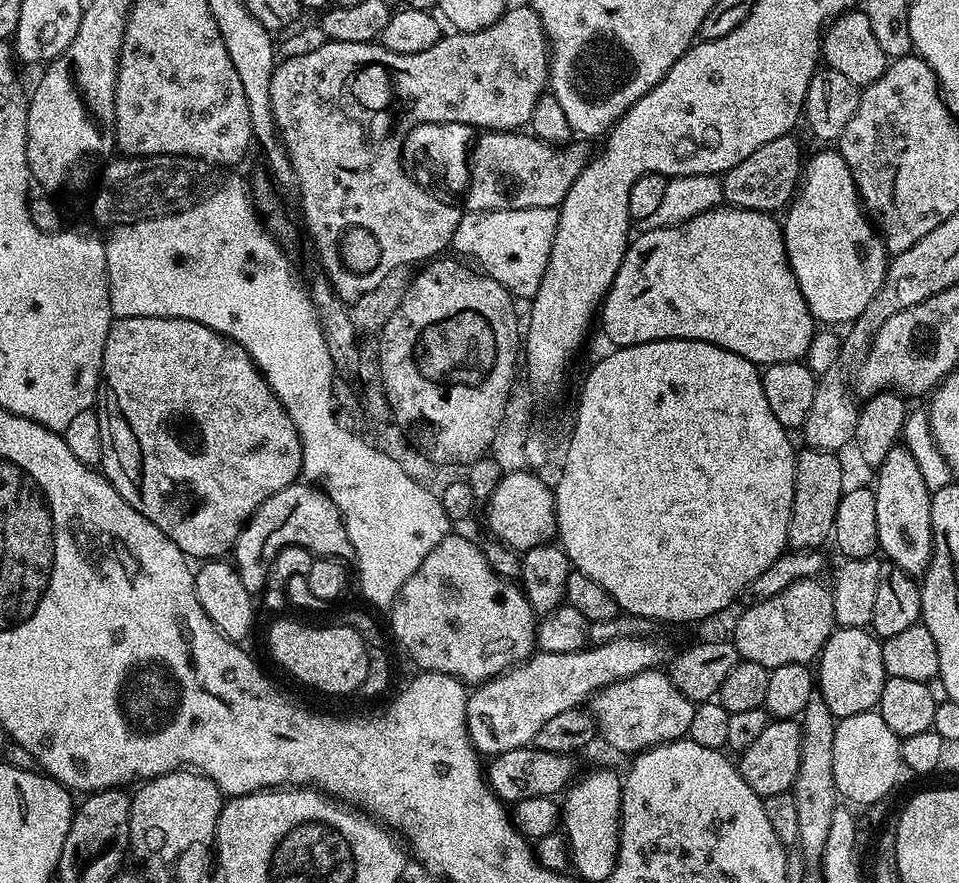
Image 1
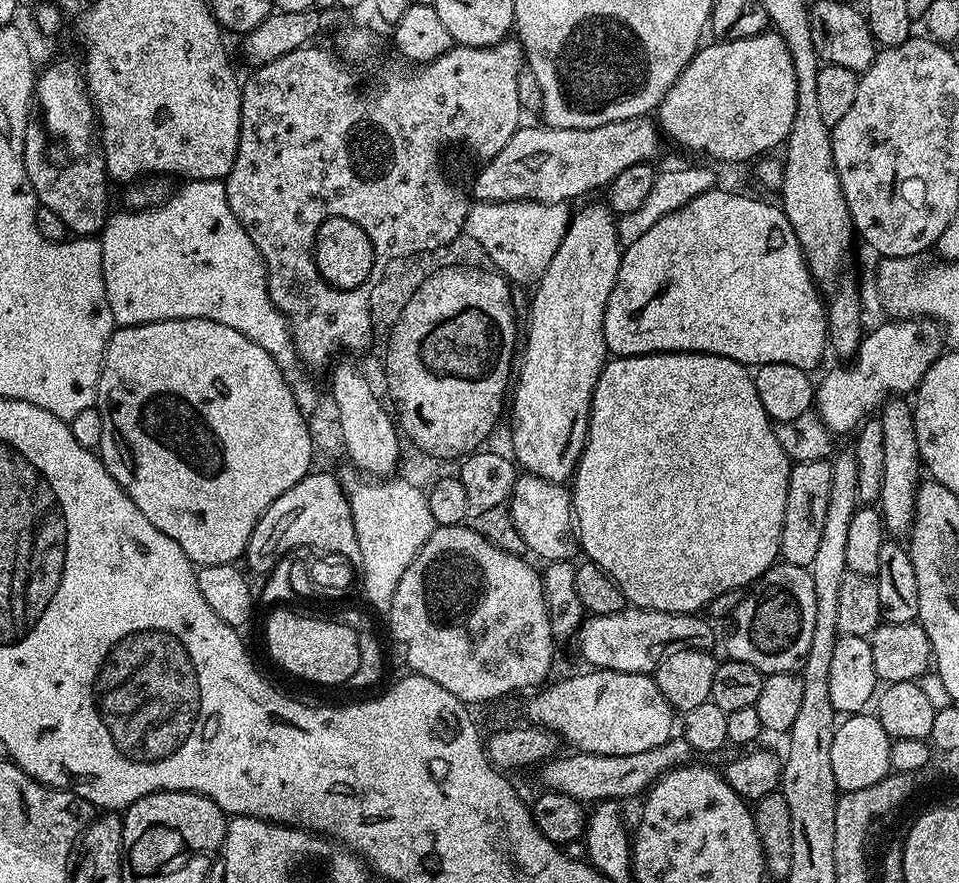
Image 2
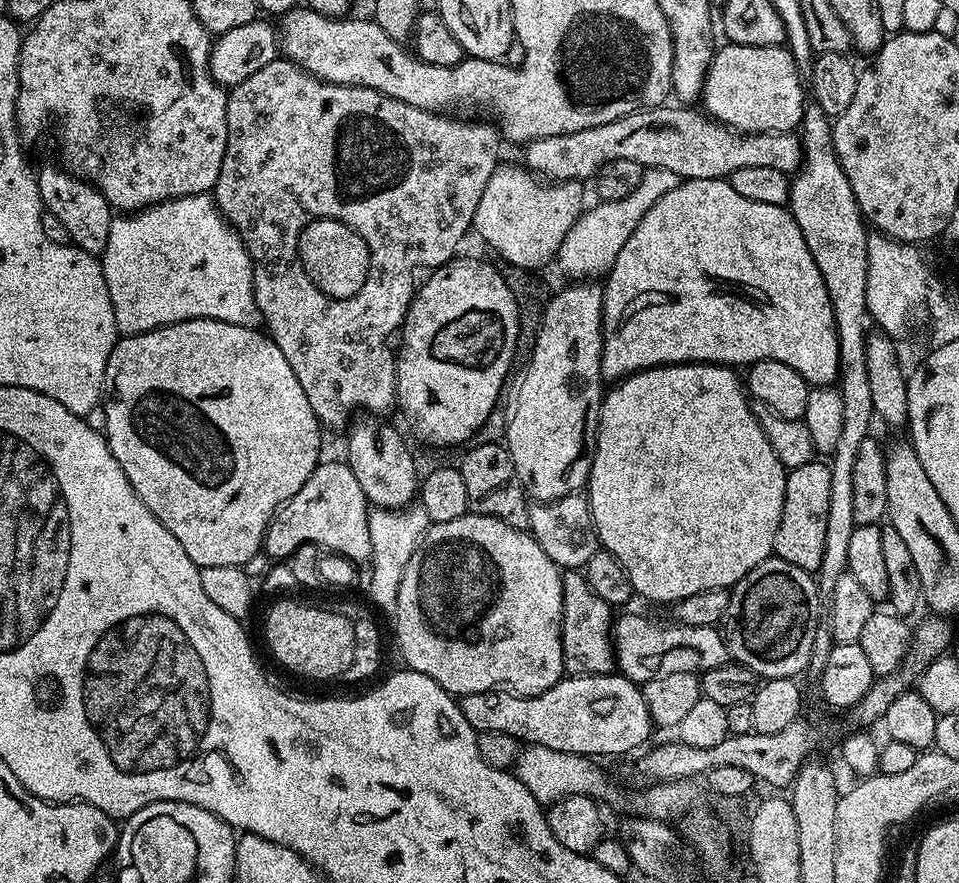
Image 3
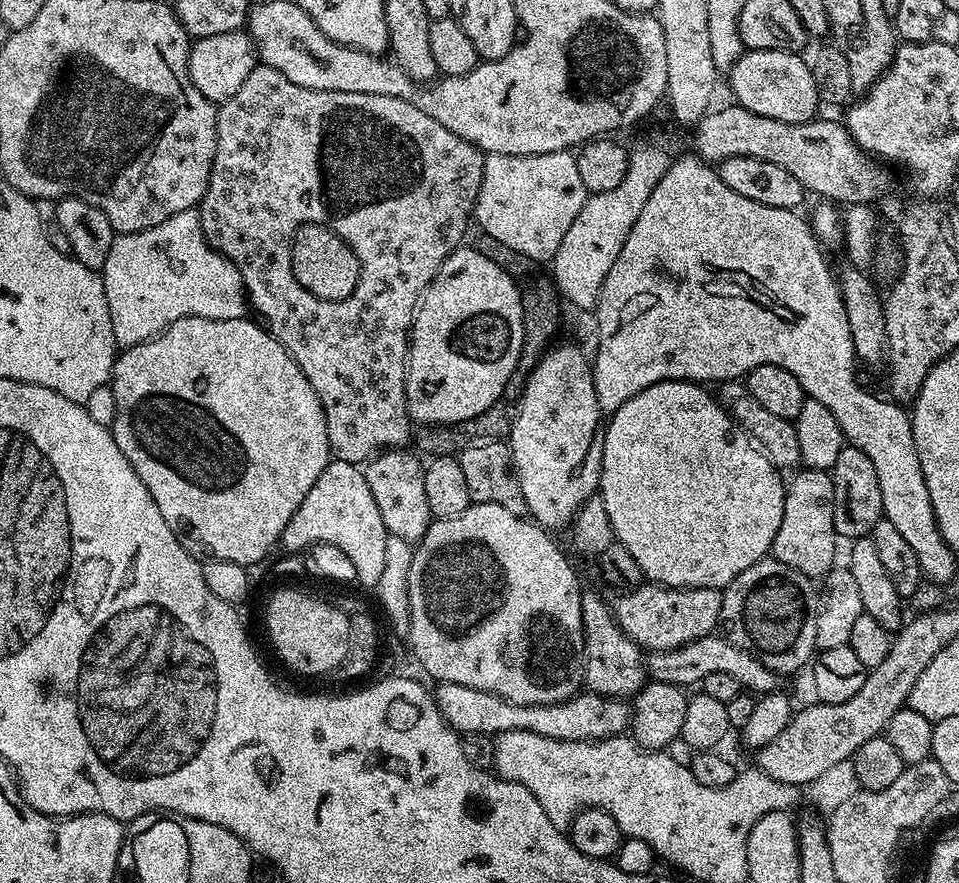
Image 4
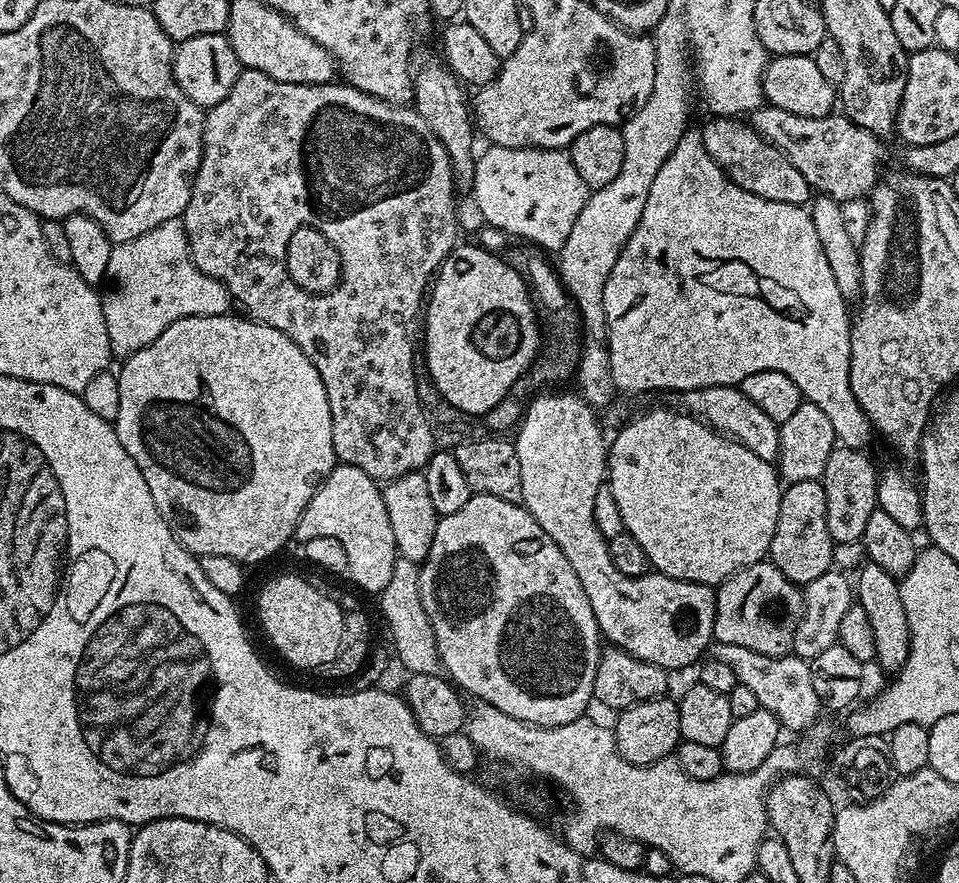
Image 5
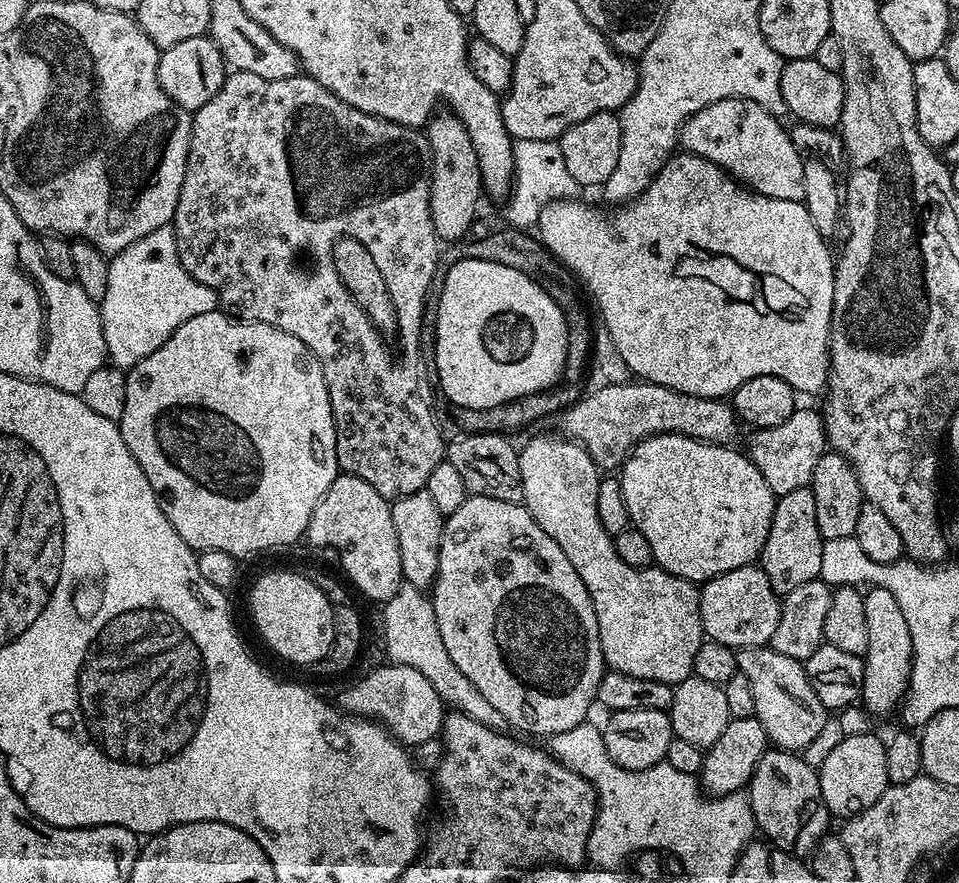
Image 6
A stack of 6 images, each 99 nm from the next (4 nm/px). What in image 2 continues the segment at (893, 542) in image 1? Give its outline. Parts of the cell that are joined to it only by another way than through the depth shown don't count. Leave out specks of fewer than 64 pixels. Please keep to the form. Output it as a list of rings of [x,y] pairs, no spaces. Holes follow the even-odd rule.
[[[889,398],[878,412],[883,447],[882,490],[878,511],[884,517],[885,533],[892,538],[904,538],[911,533],[916,509],[916,491],[922,483],[922,461],[918,450],[918,434],[914,430],[913,405],[904,400],[907,399]]]

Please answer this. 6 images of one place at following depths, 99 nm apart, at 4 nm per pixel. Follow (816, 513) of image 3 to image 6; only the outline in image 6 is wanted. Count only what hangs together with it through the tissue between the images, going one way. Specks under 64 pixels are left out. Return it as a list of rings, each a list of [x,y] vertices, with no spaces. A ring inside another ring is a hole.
[[[811,487],[790,490],[790,494],[776,501],[770,534],[766,534],[766,542],[758,557],[758,567],[766,574],[770,586],[777,594],[798,590],[798,586],[819,577],[824,542],[818,530],[818,513],[814,511]]]

